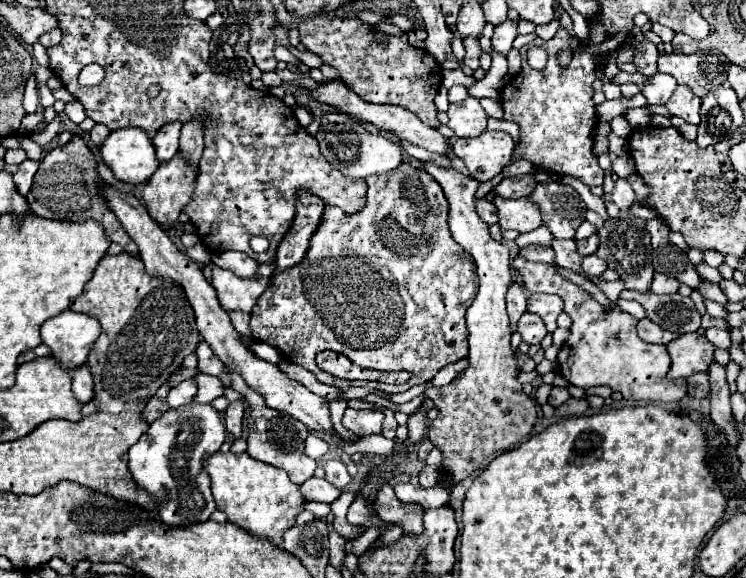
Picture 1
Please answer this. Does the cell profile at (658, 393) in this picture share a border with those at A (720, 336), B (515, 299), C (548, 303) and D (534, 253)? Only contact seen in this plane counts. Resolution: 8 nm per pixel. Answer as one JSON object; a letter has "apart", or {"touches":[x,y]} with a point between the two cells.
{"A":"apart","B":{"touches":[524,288]},"C":{"touches":[551,293]},"D":{"touches":[536,261]}}

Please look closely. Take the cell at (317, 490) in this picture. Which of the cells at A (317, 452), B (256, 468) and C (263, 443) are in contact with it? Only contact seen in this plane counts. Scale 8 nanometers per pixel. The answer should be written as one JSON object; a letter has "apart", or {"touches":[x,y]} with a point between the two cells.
{"A":"apart","B":{"touches":[300,493]},"C":{"touches":[306,479]}}

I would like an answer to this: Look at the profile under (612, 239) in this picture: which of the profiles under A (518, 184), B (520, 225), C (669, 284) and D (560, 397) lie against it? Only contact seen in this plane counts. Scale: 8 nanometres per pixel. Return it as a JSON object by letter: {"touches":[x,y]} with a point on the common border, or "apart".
{"A":"apart","B":"apart","C":{"touches":[651,281]},"D":"apart"}

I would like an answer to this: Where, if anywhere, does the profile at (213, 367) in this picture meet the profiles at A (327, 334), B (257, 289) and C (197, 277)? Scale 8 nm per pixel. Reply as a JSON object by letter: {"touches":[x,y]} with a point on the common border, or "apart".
{"A":"apart","B":"apart","C":{"touches":[215,354]}}

